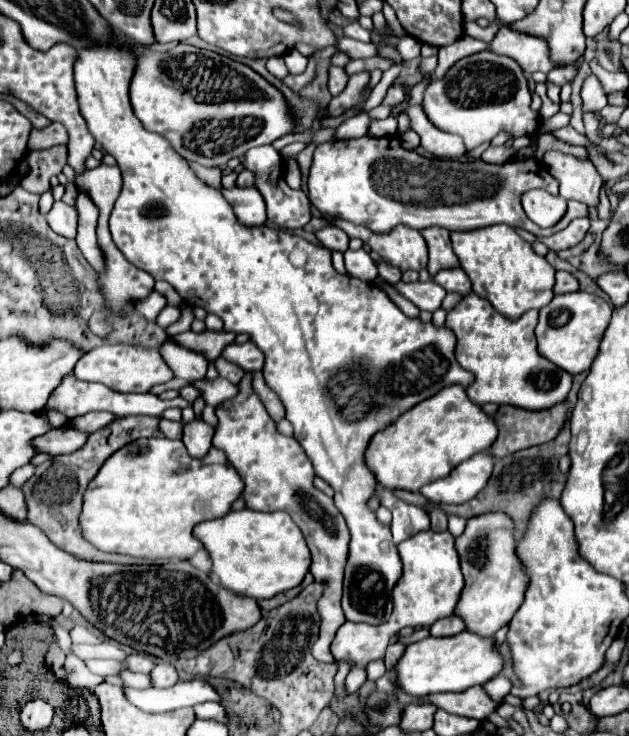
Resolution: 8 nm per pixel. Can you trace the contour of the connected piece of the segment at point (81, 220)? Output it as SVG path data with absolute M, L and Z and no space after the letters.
M84 192L78 194L76 200L76 210L78 210L78 232L76 232L76 242L78 248L82 250L84 258L90 262L90 266L100 272L104 268L102 262L102 252L98 250L96 244L96 220L98 220L98 208L92 204L92 198Z

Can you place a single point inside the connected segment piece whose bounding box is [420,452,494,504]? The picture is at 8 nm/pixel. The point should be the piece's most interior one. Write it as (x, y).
(467, 479)

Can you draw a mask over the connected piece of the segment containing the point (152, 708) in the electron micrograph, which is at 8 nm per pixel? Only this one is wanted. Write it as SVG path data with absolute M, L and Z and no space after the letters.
M188 680L188 682L176 682L170 688L130 688L124 686L124 694L128 696L128 700L146 712L168 712L168 710L176 710L176 708L184 708L184 706L194 706L206 700L214 700L218 702L216 690L204 682L204 680Z

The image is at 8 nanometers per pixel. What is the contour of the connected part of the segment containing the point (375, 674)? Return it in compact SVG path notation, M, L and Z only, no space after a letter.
M384 658L380 660L374 660L366 666L366 672L368 672L368 680L378 680L380 676L386 674L386 664L384 664Z

